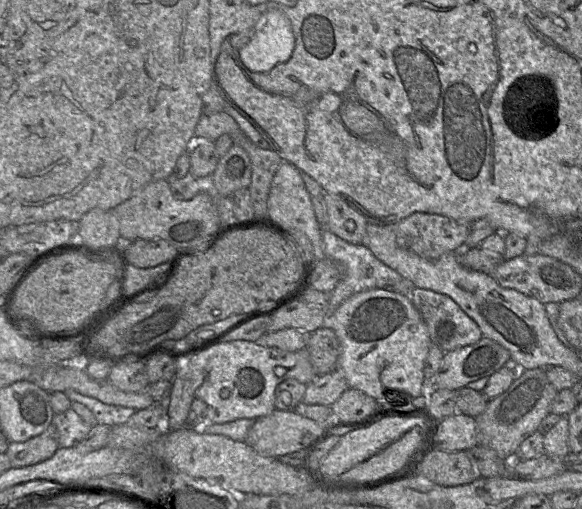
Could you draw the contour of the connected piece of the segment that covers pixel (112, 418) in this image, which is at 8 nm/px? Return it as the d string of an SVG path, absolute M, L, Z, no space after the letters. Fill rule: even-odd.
M65 390L63 393L65 393L70 401L80 402L89 408L98 424L125 424L136 411L131 407L103 403L96 398L82 395L74 390Z

